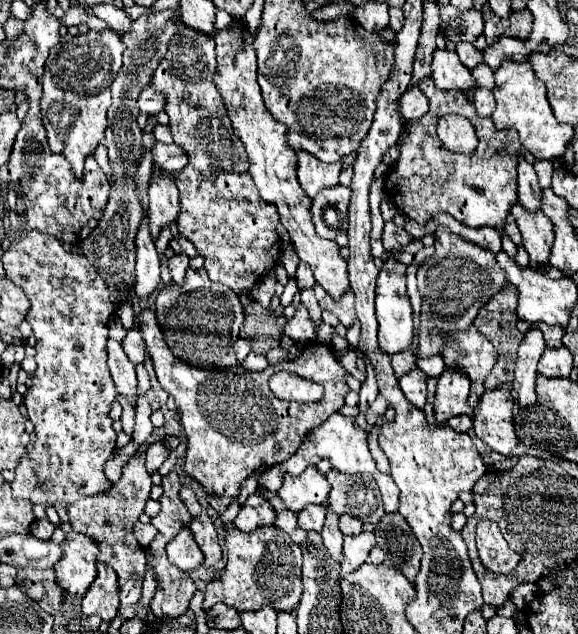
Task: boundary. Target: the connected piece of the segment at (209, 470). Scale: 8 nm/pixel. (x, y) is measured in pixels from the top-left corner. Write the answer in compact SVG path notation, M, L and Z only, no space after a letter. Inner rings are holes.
M151 308L141 310L137 320L153 360L157 380L161 388L175 398L181 414L181 424L189 440L185 472L193 476L207 492L229 498L239 496L239 486L257 466L275 466L291 458L299 448L299 440L303 440L311 428L317 428L323 420L337 412L349 394L349 386L345 382L349 372L337 360L333 348L325 344L307 344L297 360L289 360L281 366L269 366L261 372L247 372L239 364L229 368L195 368L171 354ZM279 370L289 370L321 384L325 390L323 398L313 404L279 400L269 390L269 378Z

